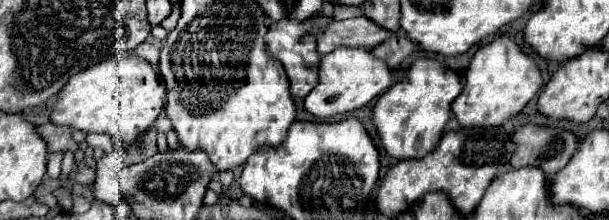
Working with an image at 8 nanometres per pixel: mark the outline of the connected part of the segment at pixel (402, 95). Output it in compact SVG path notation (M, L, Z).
M431 58L417 60L411 68L411 78L395 82L373 106L373 124L385 152L397 160L427 156L439 144L443 128L451 118L451 102L461 90L463 84L455 72Z

